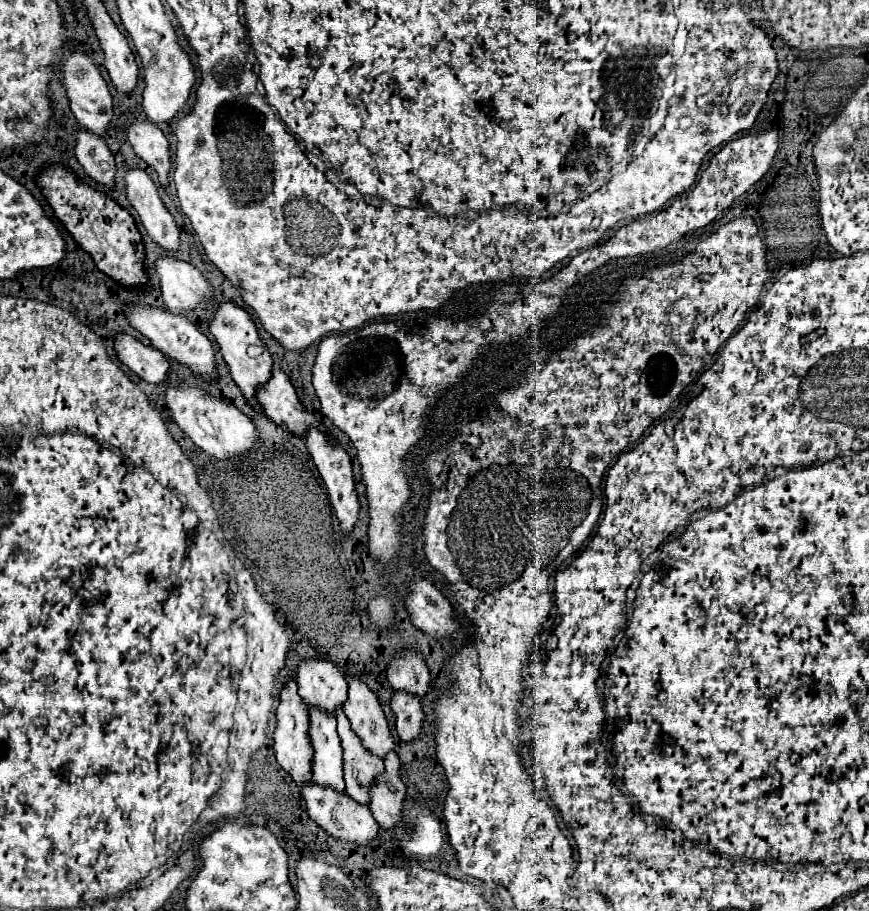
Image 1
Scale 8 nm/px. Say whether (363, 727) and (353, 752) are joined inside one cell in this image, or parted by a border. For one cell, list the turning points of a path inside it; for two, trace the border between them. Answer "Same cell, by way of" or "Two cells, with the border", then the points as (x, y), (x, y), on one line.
Two cells, with the border (343, 710), (362, 746), (371, 755), (377, 756), (384, 761)

